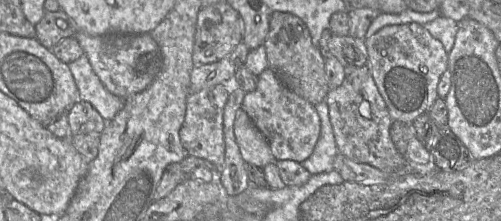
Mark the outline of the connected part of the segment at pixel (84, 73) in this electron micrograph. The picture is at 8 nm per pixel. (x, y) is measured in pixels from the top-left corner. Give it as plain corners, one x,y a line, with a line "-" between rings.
85,54
68,64
81,101
89,102
105,121
123,107
124,100
109,92
94,73

